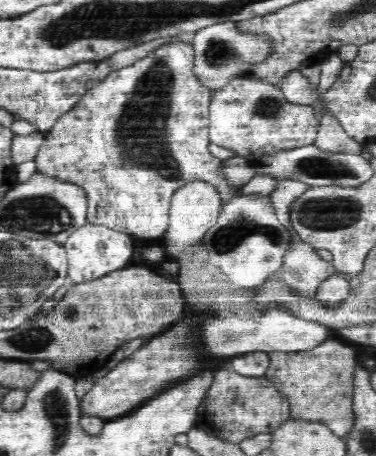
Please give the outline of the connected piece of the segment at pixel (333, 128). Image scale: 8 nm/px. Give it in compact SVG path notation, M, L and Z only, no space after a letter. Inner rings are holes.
M332 122L317 130L312 144L330 154L360 154L360 143L349 137L338 123Z

